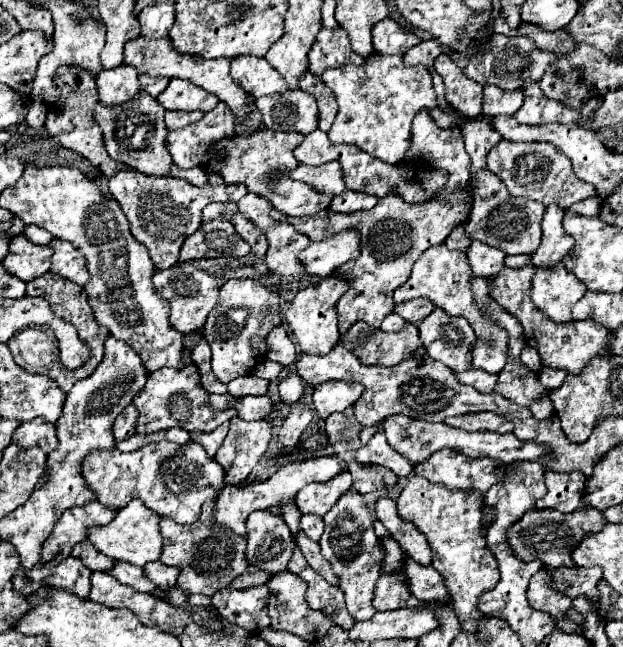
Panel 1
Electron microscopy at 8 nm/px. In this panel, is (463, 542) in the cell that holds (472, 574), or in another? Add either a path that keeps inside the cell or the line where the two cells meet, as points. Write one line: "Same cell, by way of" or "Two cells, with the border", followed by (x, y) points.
Same cell, by way of (462, 559)

